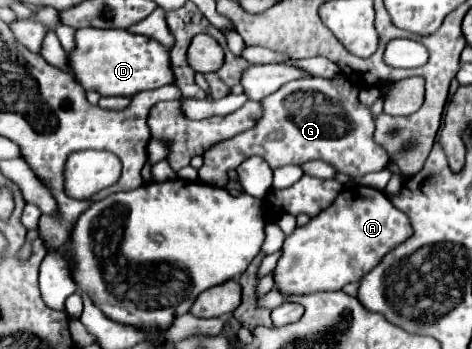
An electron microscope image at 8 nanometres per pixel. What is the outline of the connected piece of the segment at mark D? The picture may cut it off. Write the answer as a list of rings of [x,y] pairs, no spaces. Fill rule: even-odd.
[[[78,29],[76,49],[68,55],[76,81],[86,91],[98,91],[100,95],[132,97],[134,93],[158,89],[174,83],[170,69],[170,53],[156,39],[134,35],[122,29]]]

